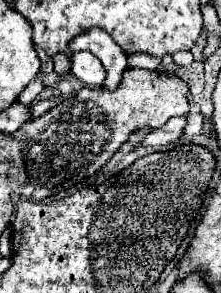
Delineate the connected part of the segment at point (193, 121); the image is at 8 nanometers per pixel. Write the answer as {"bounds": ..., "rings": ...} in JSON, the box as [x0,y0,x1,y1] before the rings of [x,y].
{"bounds":[184,114,204,137],"rings":[[[193,114],[187,117],[187,124],[184,132],[189,137],[195,137],[202,133],[204,116],[202,114]]]}

